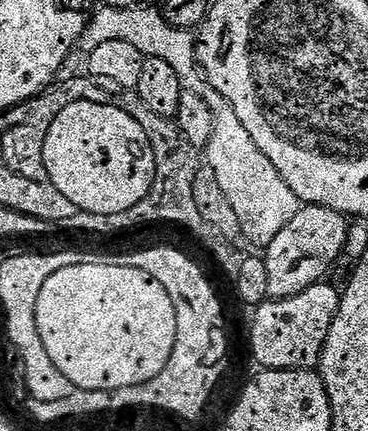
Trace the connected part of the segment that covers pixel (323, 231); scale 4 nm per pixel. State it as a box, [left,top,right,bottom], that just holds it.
[265,205,347,299]

